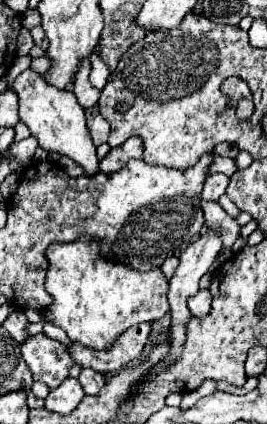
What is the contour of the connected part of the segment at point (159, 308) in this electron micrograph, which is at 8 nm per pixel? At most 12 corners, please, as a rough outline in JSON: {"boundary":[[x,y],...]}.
{"boundary":[[94,238],[48,248],[44,316],[110,350],[168,312],[162,270],[98,256]]}

